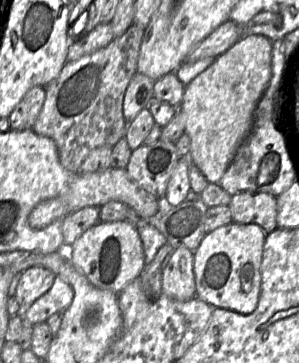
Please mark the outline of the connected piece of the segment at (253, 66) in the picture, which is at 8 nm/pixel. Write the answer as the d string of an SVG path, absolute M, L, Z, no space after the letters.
M244 34L238 42L219 55L207 69L185 86L178 110L185 115L184 133L191 140L189 160L200 169L209 183L220 184L238 148L252 131L254 111L272 77L272 48L273 42L269 38L263 35Z

